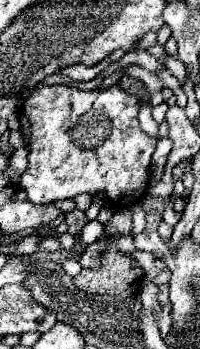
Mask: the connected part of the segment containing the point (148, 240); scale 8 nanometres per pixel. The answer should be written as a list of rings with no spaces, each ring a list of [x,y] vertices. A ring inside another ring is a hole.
[[[146,212],[147,224],[145,230],[139,234],[139,236],[133,236],[135,238],[135,248],[137,250],[145,250],[145,252],[151,252],[153,256],[157,258],[163,258],[163,254],[169,250],[163,242],[163,238],[157,234],[157,228],[159,222],[162,220],[159,212]]]

